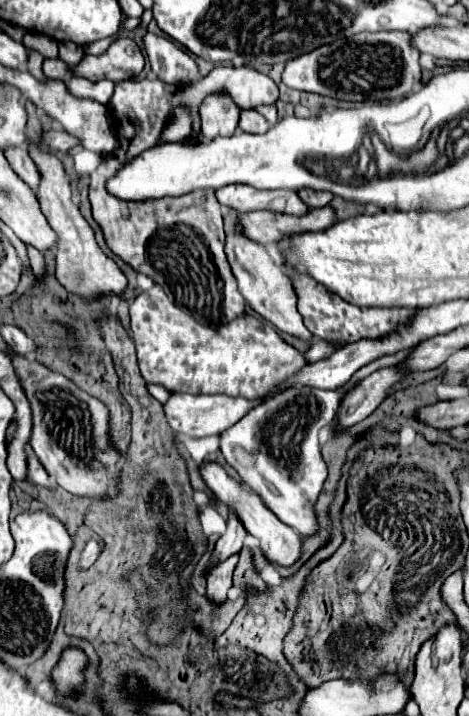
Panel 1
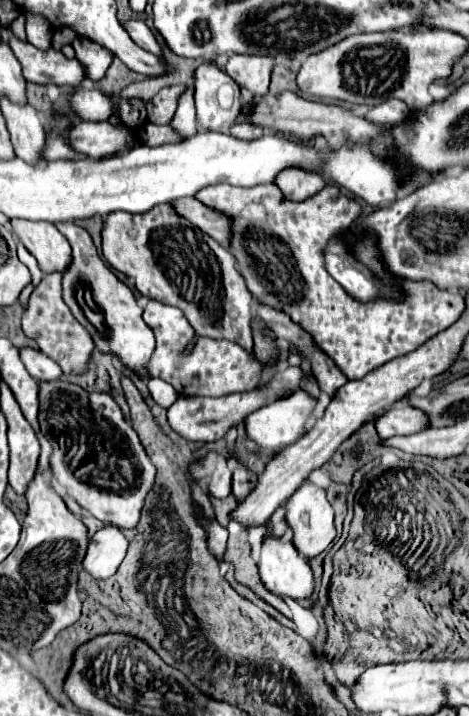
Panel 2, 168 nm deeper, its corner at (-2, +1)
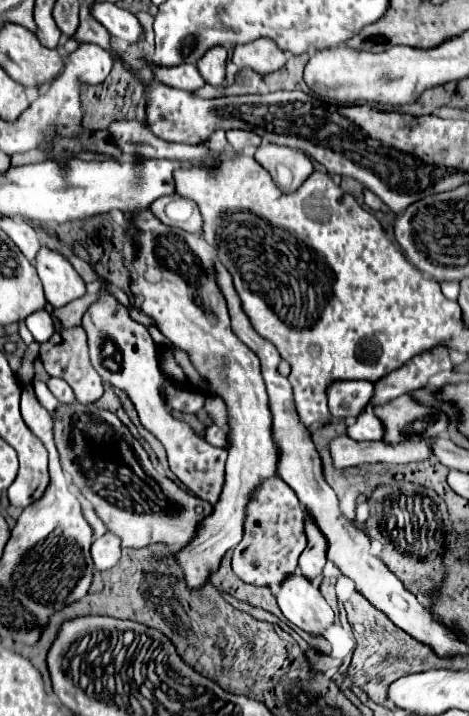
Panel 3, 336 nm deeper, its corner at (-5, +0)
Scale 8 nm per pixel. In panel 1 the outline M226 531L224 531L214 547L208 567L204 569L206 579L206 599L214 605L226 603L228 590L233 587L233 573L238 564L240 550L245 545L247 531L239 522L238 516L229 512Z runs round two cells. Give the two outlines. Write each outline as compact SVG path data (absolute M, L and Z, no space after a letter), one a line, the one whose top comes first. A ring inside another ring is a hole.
M229 512L229 516L227 516L226 519L226 531L224 531L218 541L216 541L214 553L212 553L212 557L210 557L208 567L206 567L204 573L202 573L204 577L207 577L209 570L217 567L219 563L226 562L229 557L239 554L245 545L244 538L247 536L247 531L245 531L242 522L239 522L238 516L233 512Z
M239 554L229 557L226 562L209 570L206 581L206 599L214 605L226 603L228 590L233 587L233 573L238 564Z

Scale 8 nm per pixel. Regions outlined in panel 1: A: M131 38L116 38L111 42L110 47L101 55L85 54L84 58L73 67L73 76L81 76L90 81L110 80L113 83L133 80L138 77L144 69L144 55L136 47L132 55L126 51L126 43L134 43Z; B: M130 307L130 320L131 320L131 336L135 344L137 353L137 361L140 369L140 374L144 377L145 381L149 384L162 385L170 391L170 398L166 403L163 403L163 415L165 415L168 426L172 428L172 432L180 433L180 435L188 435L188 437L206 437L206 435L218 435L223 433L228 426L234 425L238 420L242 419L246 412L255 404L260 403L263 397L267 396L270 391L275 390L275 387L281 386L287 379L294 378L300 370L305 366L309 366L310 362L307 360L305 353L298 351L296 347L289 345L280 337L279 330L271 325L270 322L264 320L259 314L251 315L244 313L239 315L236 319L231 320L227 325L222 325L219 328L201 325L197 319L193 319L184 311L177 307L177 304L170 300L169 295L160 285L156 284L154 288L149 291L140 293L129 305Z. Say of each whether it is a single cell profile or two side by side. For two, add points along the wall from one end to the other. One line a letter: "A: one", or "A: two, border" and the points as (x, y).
A: one
B: two, border (171, 393), (179, 391), (192, 394), (225, 394), (247, 399), (261, 399)

